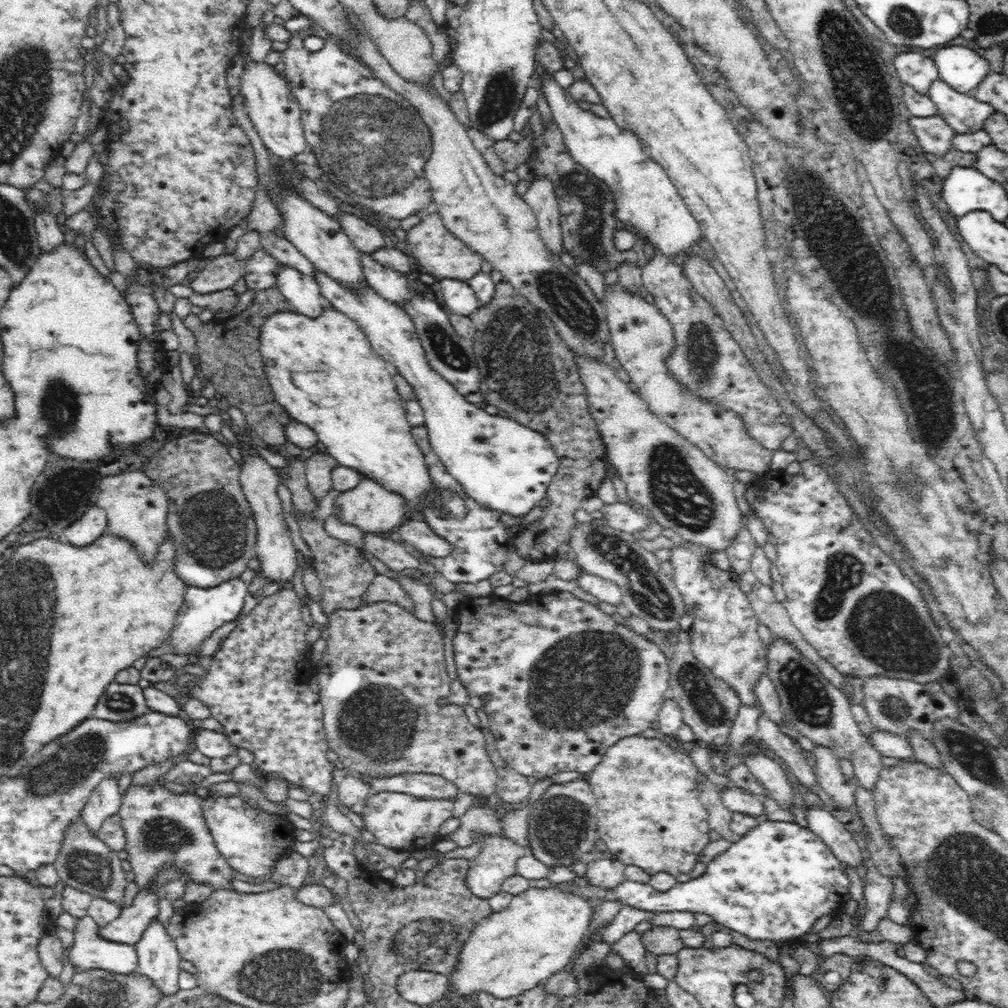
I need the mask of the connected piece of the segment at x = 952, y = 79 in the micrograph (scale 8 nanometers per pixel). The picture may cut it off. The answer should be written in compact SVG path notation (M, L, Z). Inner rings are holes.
M962 46L940 48L934 54L938 75L956 92L970 94L990 72L988 60Z

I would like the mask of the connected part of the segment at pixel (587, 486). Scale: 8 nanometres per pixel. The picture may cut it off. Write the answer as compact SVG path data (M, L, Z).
M509 282L498 283L492 302L475 311L469 318L474 321L476 327L472 341L480 369L480 390L483 392L484 400L508 412L512 420L520 420L520 424L528 424L526 427L539 433L544 432L556 456L560 457L560 472L556 472L556 480L552 480L552 492L548 492L546 496L548 505L541 508L535 517L516 527L511 538L512 547L520 558L527 561L552 559L558 547L567 544L571 538L571 529L577 522L574 512L582 506L582 500L595 496L600 484L607 477L606 448L596 429L596 421L587 410L586 389L576 369L578 364L574 352L565 344L565 340L561 338L547 314L530 304Z

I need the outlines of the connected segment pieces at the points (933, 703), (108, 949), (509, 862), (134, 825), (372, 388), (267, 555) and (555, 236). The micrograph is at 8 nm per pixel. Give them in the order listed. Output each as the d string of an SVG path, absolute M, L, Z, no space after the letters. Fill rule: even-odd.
M872 676L858 677L863 680L860 689L863 693L861 705L866 710L872 724L877 728L885 729L898 735L907 735L908 729L913 728L919 734L923 734L929 741L932 738L932 726L936 720L958 719L958 702L944 693L942 686L938 683L918 683L908 679L890 679L890 677Z
M88 916L78 920L73 934L76 944L63 950L64 958L67 957L76 970L100 969L117 974L137 970L136 947L102 943L99 927Z
M477 832L480 851L468 860L464 883L477 897L492 898L501 891L501 884L517 874L516 861L526 855L527 847L497 834Z
M158 784L154 786L144 786L144 788L135 788L130 786L126 790L126 794L121 798L121 805L117 812L121 818L121 825L125 830L125 837L127 838L126 852L130 854L129 863L131 870L136 874L134 881L140 888L146 888L148 882L156 875L158 868L163 868L164 864L177 864L177 868L182 868L194 882L200 884L210 884L214 888L230 888L230 880L234 878L232 867L228 865L226 859L220 855L220 851L214 845L212 835L208 833L208 827L202 811L200 811L200 804L202 798L194 796L194 794L172 794L166 788L160 788Z
M325 307L320 316L314 316L310 318L301 312L296 311L280 311L272 312L271 316L268 316L268 319L262 324L261 330L259 331L259 351L261 354L262 362L264 363L264 370L267 374L268 382L270 383L273 395L274 402L282 406L287 414L297 419L297 422L307 424L316 434L317 439L326 446L326 450L332 459L335 459L341 466L350 467L361 474L364 477L370 479L375 479L375 482L381 484L382 487L391 490L392 492L397 492L406 498L414 508L412 510L418 510L420 512L420 500L422 496L428 493L428 490L432 488L431 476L428 475L427 464L424 461L424 456L422 456L422 451L412 437L412 426L407 421L406 410L402 406L402 399L398 391L396 391L396 384L394 383L394 378L392 374L388 372L386 368L385 359L382 358L376 349L372 346L372 343L367 339L366 334L360 324L356 323L355 320L348 318L344 313L336 311L336 309L330 307ZM298 374L306 374L306 376L318 376L318 380L326 380L326 384L308 384L310 388L299 388L294 384L294 378Z
M254 456L244 462L240 482L243 493L252 507L253 518L257 524L256 557L260 562L260 571L268 582L276 582L281 588L287 582L292 582L297 570L296 548L290 537L290 530L284 514L282 513L282 501L278 497L276 490L279 485L279 478L275 468L266 464L262 458Z
M552 179L533 180L530 182L528 192L522 194L521 198L534 212L541 242L547 246L552 255L560 257L563 249L563 235Z

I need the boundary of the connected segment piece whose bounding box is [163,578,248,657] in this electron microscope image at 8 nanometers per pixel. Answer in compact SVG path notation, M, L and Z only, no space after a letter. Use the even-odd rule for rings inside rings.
M239 578L228 579L215 587L188 585L183 605L176 615L176 624L163 645L167 653L179 657L198 655L198 648L202 646L204 640L211 637L212 632L224 626L226 622L232 622L238 618L242 612L247 592L248 586Z

